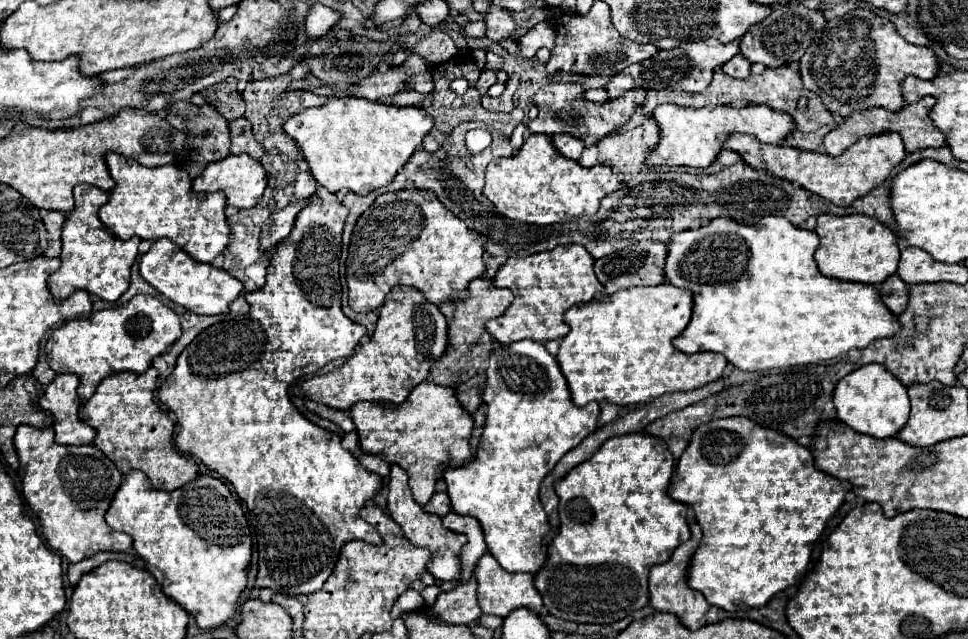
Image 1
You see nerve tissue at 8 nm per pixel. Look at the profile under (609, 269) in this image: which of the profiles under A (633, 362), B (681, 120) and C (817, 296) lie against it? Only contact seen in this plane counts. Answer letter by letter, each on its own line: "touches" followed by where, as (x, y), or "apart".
A: touches (634, 286)
B: apart
C: touches (665, 263)

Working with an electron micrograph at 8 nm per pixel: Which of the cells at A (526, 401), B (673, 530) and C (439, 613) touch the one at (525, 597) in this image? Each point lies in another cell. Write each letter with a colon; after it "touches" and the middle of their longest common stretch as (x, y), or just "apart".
A: touches (505, 569)
B: touches (539, 592)
C: touches (475, 594)

